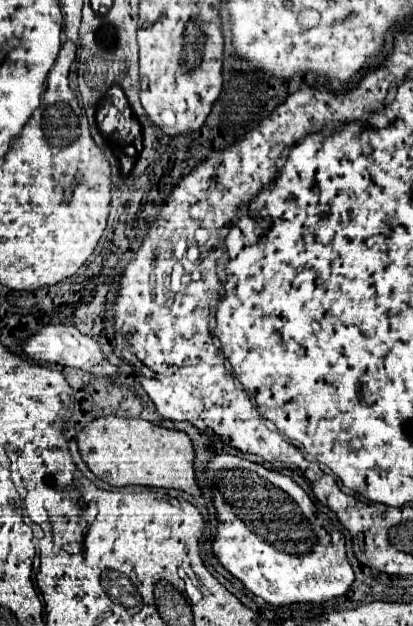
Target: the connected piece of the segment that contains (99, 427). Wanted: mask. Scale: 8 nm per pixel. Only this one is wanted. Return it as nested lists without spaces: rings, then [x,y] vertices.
[[[107,415],[87,423],[77,435],[77,445],[89,471],[113,487],[143,485],[179,489],[189,495],[201,493],[193,471],[195,453],[187,433],[163,429],[143,419]]]

